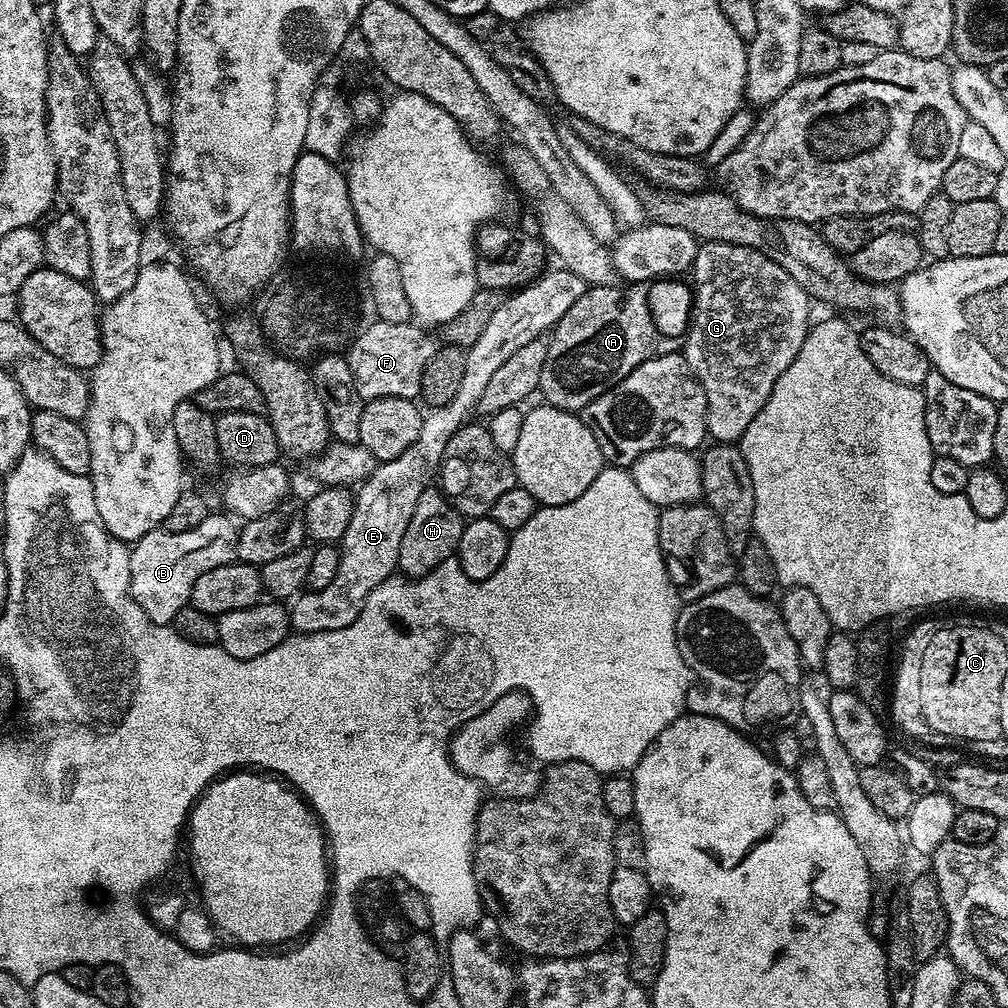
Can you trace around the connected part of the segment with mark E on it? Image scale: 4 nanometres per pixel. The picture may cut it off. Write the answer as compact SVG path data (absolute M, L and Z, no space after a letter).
M545 271L540 279L505 298L490 318L486 330L482 330L478 342L467 349L466 371L462 373L458 394L454 394L454 399L446 402L446 406L428 408L424 412L422 430L418 430L418 438L414 438L414 446L398 454L398 458L377 463L374 474L359 485L360 493L357 491L354 496L350 526L346 526L344 539L338 544L340 565L334 582L330 582L326 590L305 590L291 601L291 627L297 633L314 634L350 626L350 622L358 618L370 590L383 584L397 571L402 534L406 534L406 526L410 526L410 514L414 514L414 506L418 506L418 498L422 498L424 489L433 483L446 442L450 442L457 430L473 417L478 402L482 402L482 393L486 391L490 377L501 368L506 358L510 358L510 354L555 328L562 314L582 298L586 287L584 280L573 272L559 271Z

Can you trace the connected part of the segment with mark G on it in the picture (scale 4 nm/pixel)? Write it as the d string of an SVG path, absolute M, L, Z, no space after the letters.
M730 242L701 243L691 276L696 283L696 297L690 300L690 323L682 354L706 394L708 436L721 444L736 444L758 416L758 410L766 406L778 378L782 378L790 362L798 358L798 350L802 350L810 327L810 298L778 262L758 250Z

